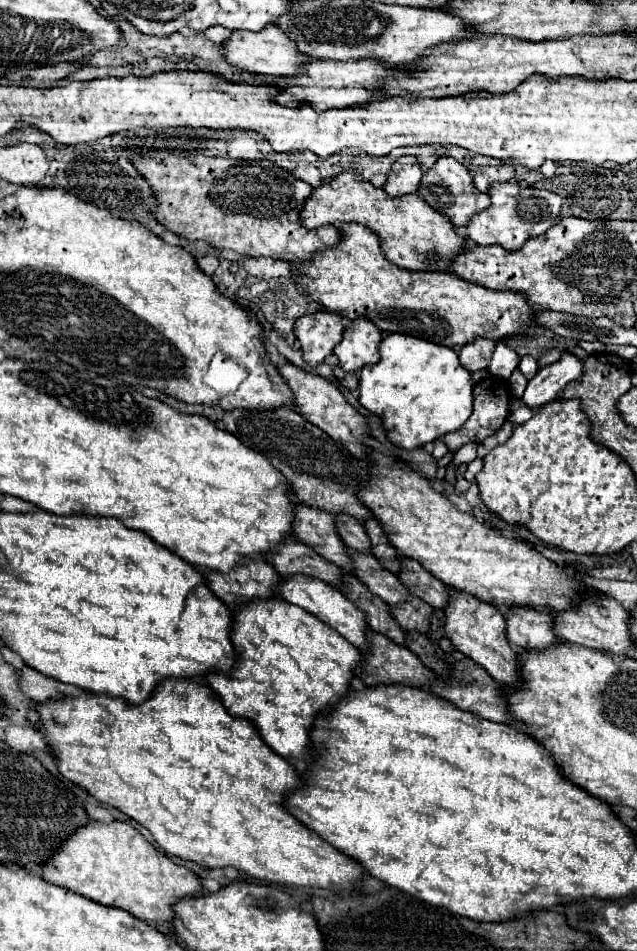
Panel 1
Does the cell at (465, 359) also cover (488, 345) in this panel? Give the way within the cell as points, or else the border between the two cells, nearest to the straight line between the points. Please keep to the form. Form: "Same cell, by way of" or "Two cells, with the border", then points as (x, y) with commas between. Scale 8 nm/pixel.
Same cell, by way of (474, 352), (477, 345)

